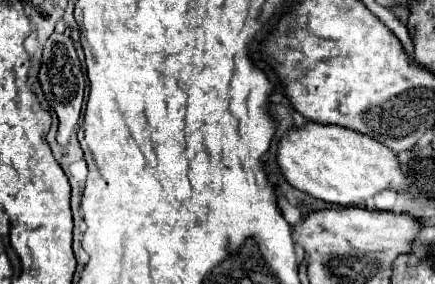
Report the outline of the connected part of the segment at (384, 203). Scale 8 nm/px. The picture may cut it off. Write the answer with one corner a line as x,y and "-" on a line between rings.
382,191
374,197
374,205
380,209
380,211
390,211
394,207
394,201
396,201
396,193
394,191

